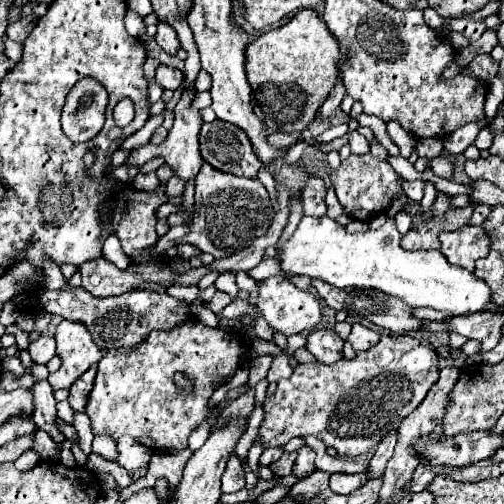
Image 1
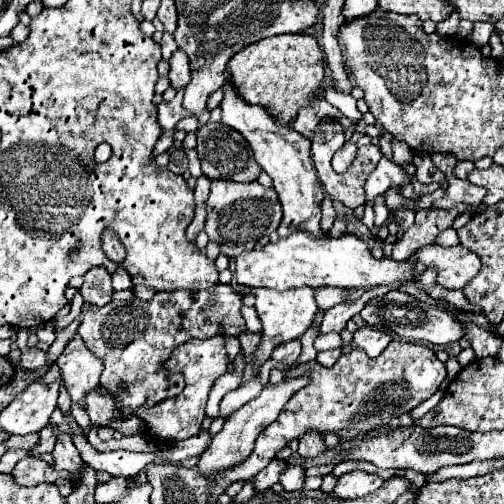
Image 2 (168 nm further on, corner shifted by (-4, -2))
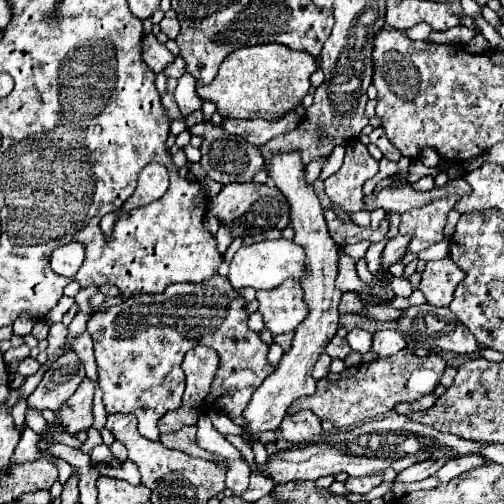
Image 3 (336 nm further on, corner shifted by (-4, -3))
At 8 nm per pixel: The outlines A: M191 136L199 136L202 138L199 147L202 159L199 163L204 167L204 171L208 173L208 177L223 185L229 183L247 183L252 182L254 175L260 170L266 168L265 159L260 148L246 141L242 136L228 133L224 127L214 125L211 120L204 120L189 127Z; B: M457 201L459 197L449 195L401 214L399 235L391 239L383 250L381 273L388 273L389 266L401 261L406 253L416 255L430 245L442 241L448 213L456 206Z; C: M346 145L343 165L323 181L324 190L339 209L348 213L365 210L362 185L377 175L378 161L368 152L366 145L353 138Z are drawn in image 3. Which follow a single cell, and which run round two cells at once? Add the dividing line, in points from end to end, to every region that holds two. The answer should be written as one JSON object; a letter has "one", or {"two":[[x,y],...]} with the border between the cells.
{"A":"one","B":{"two":[[399,234],[408,234],[410,236],[406,244],[407,252]]},"C":"one"}

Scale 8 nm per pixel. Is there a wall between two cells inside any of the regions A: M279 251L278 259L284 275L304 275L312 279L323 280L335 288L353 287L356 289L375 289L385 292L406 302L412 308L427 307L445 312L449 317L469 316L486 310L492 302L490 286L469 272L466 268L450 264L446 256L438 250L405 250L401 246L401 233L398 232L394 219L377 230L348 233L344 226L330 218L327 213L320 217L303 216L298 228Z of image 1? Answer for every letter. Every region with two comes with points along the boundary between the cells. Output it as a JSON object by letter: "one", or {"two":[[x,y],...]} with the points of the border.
{"A":"one"}

